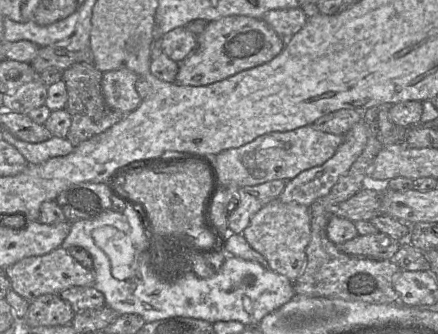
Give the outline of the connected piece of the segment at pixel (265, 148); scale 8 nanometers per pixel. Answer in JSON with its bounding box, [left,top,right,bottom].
[207,125,344,186]

